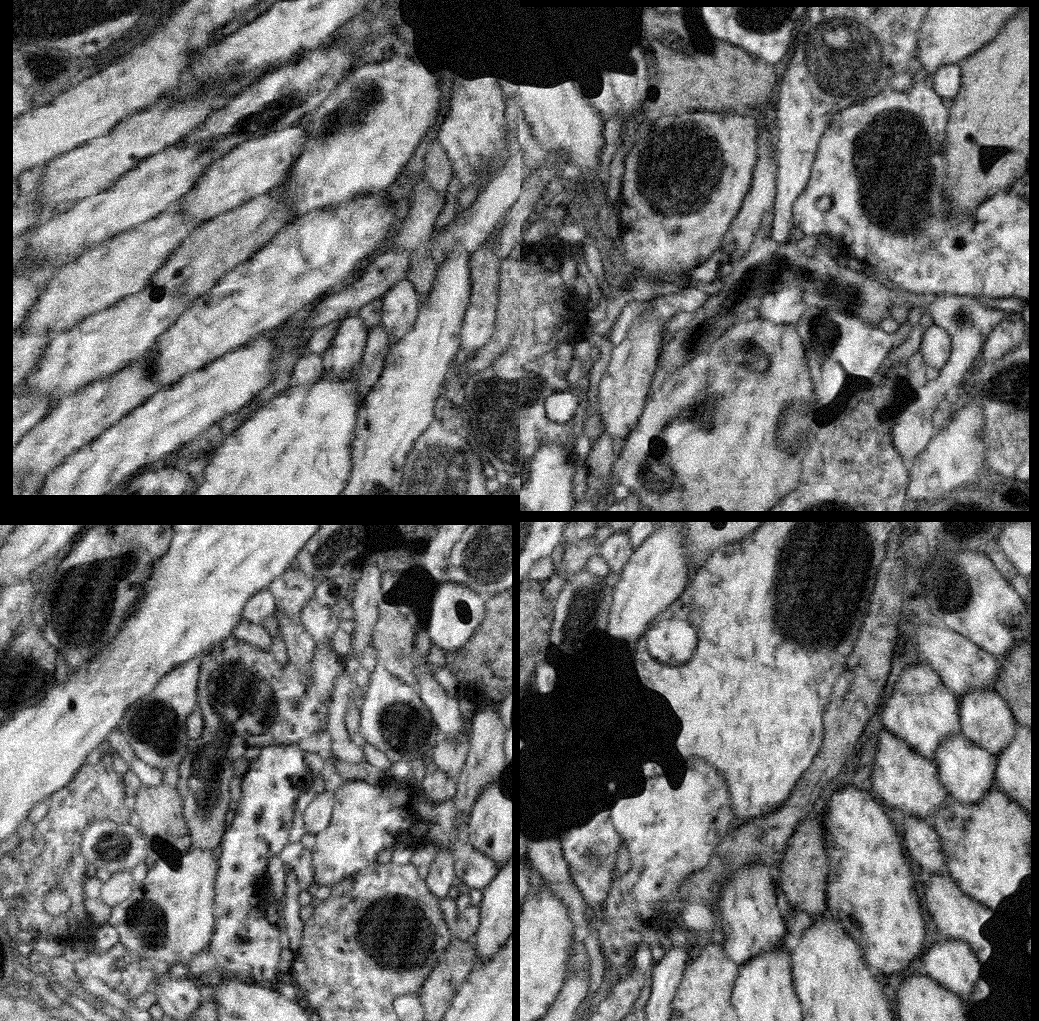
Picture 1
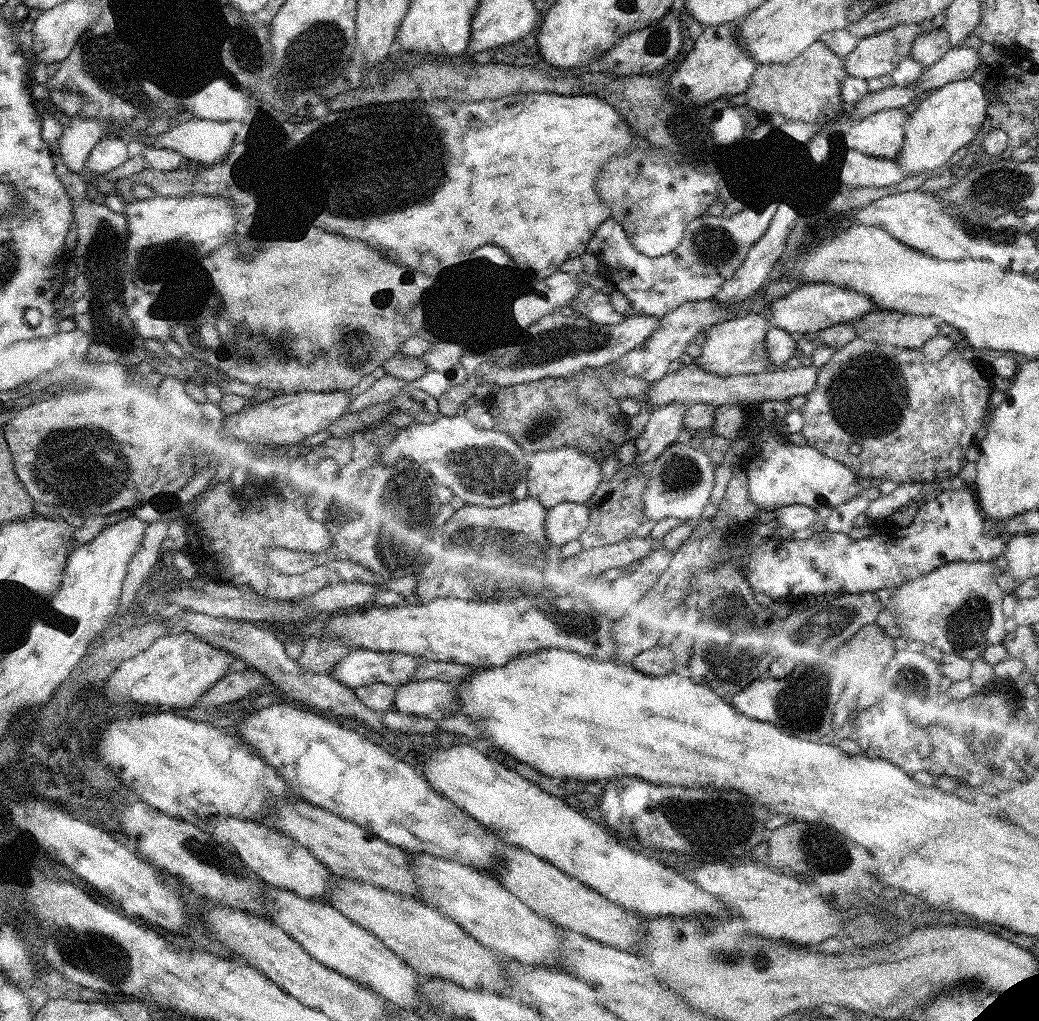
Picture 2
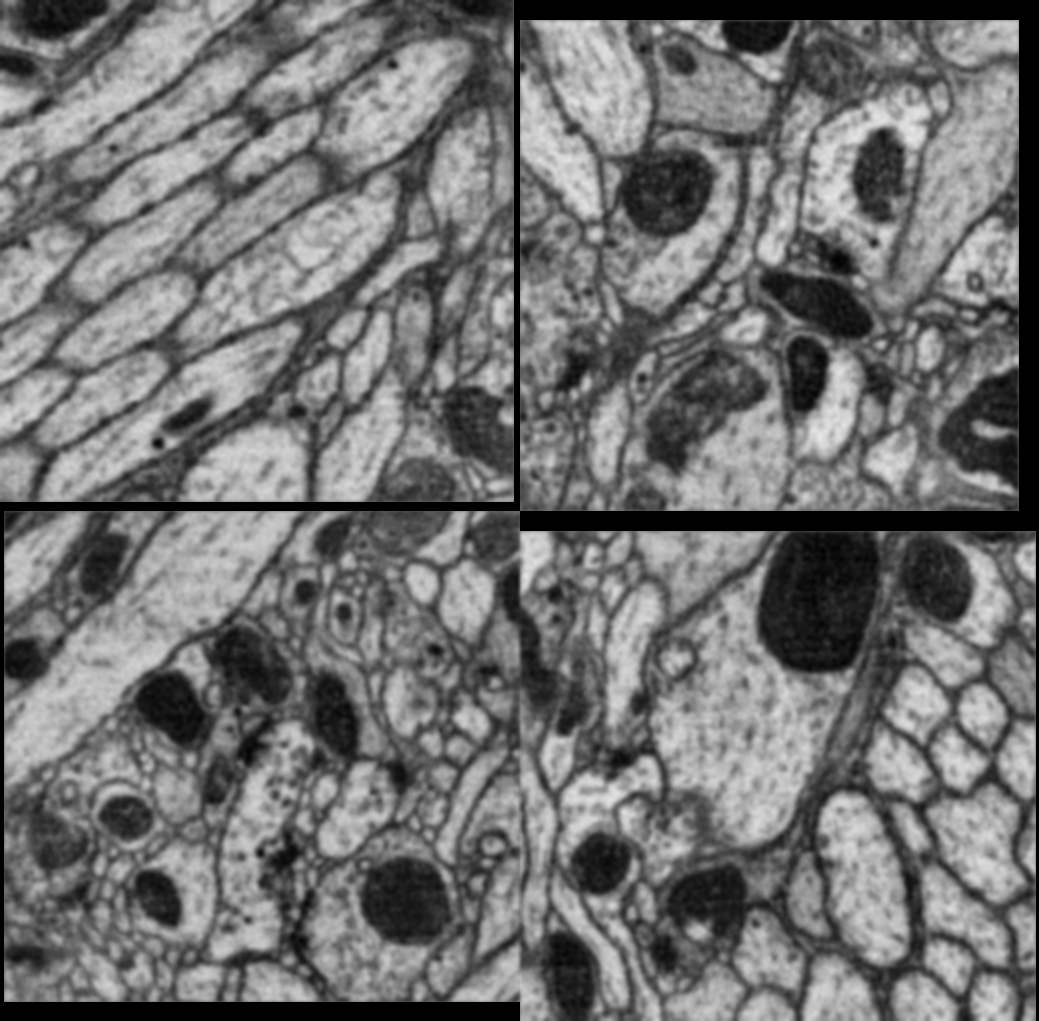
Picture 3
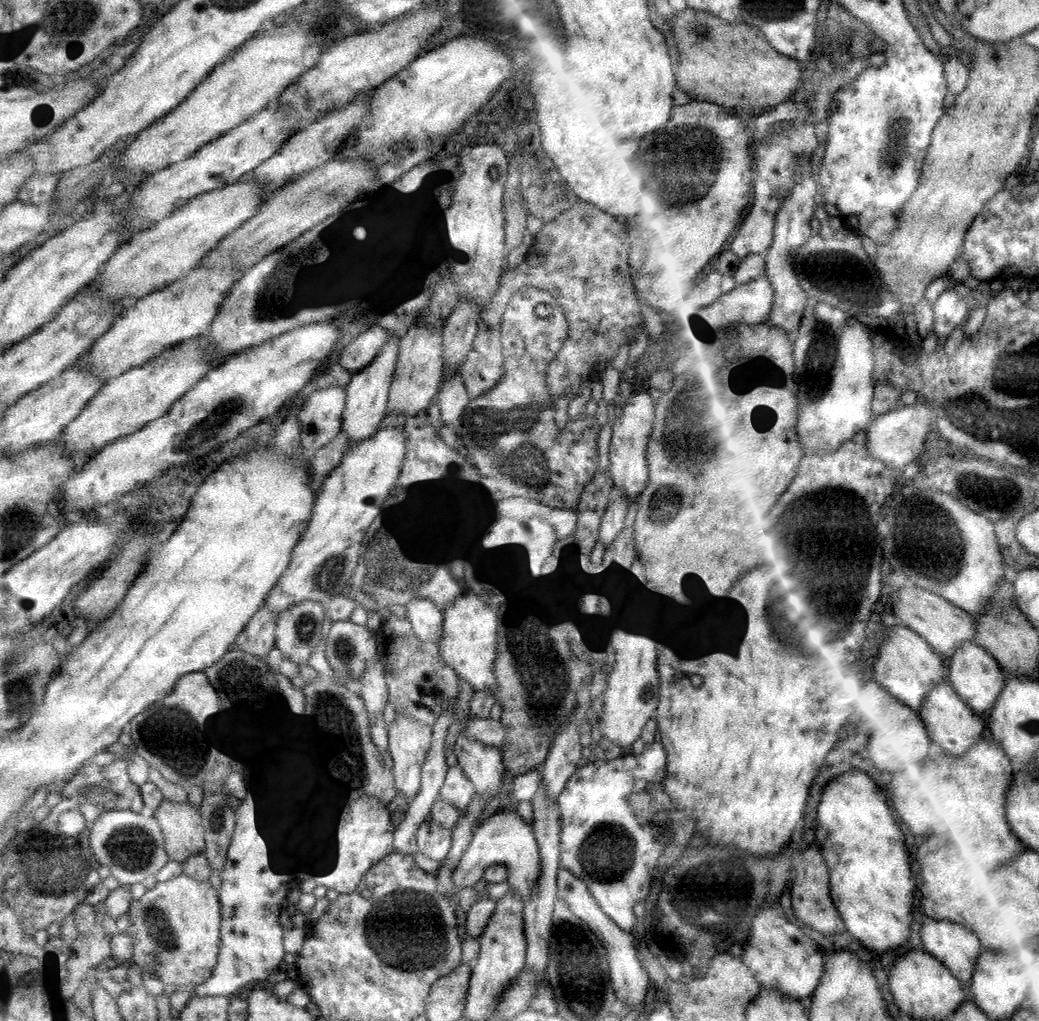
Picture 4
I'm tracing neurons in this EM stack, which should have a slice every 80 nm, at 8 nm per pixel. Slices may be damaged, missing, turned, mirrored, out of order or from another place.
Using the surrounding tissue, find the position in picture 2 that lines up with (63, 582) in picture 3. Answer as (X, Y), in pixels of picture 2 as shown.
(743, 848)

